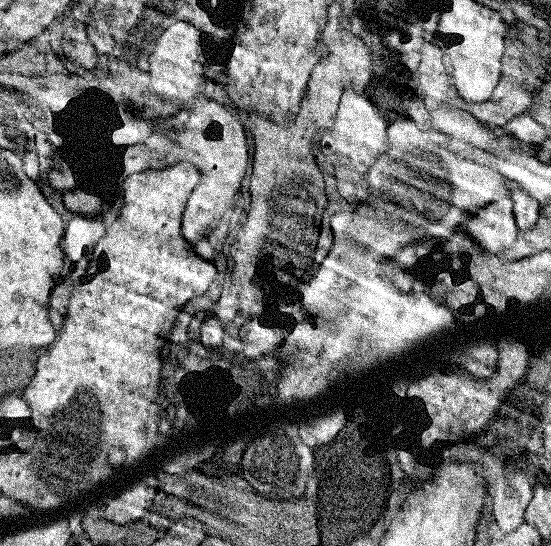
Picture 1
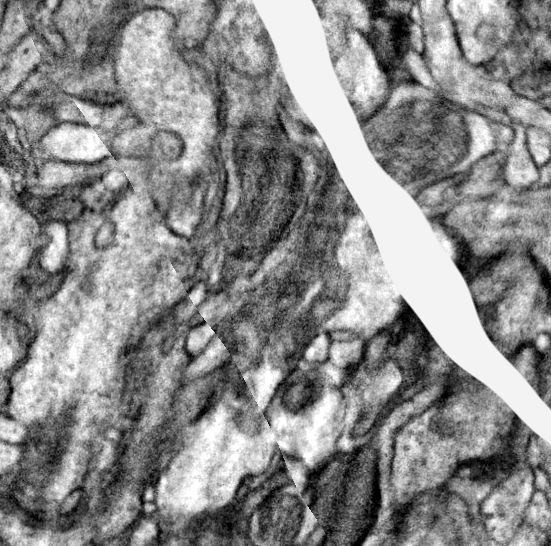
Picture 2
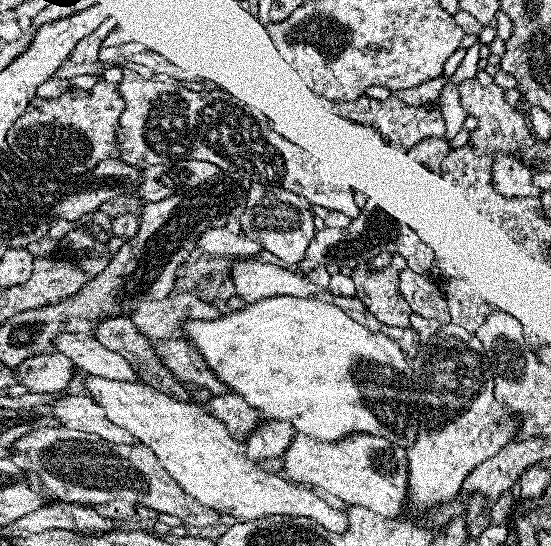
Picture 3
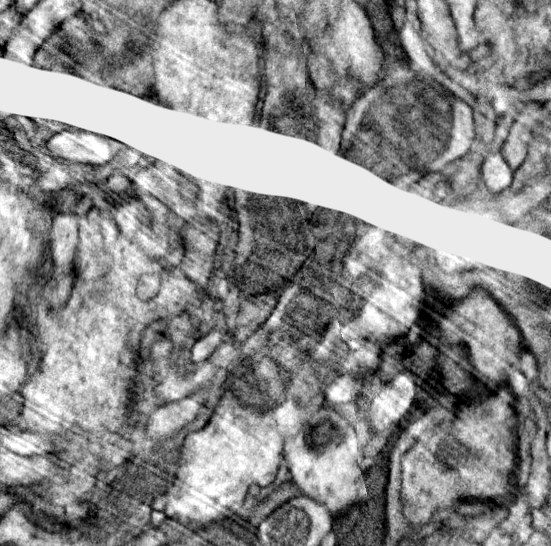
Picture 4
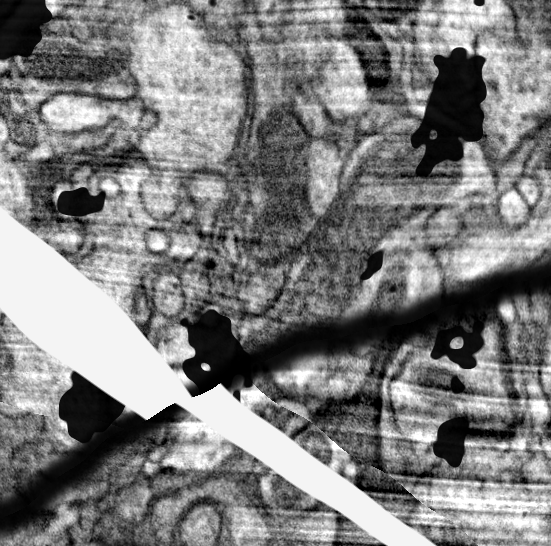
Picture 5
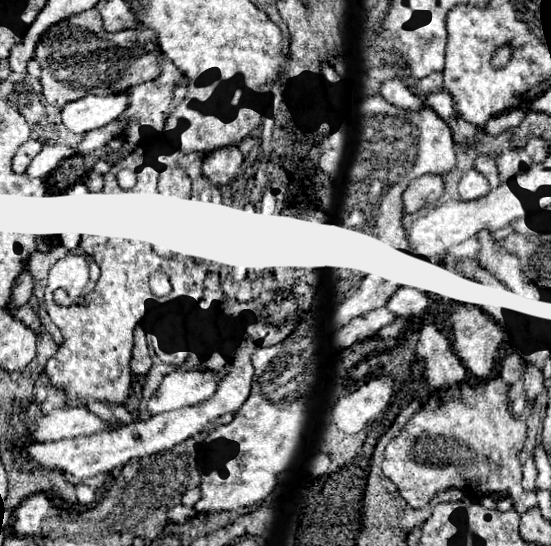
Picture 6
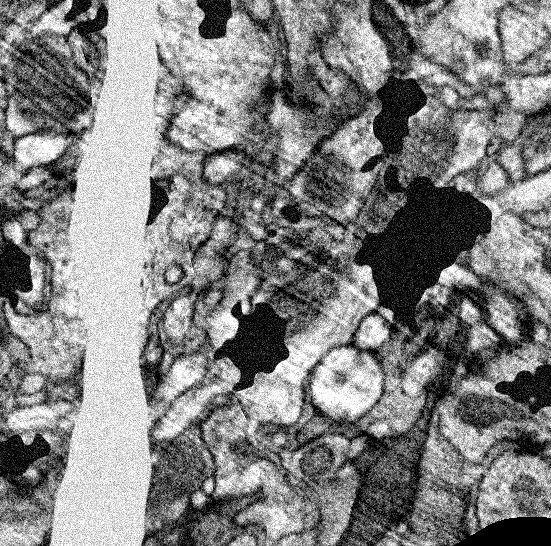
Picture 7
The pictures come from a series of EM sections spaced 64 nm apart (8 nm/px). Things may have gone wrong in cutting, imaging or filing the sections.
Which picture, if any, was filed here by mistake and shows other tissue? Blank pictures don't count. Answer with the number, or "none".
3

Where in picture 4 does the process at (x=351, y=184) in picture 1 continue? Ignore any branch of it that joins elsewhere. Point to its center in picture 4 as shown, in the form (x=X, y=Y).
(x=324, y=79)

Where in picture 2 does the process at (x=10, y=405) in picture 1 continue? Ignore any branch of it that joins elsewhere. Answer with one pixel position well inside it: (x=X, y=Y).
(x=4, y=428)

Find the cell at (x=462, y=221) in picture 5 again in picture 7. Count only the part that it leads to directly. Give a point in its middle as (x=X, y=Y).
(x=467, y=183)

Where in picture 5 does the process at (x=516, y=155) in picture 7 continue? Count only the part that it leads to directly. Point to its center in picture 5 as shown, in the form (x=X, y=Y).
(x=530, y=191)

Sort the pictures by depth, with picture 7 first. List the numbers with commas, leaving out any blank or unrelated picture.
7, 6, 5, 4, 2, 1

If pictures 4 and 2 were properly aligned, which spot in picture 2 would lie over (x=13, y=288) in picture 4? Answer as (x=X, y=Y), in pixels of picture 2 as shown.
(x=0, y=286)

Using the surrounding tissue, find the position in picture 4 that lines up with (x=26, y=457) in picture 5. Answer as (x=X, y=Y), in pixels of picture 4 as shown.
(x=0, y=438)

